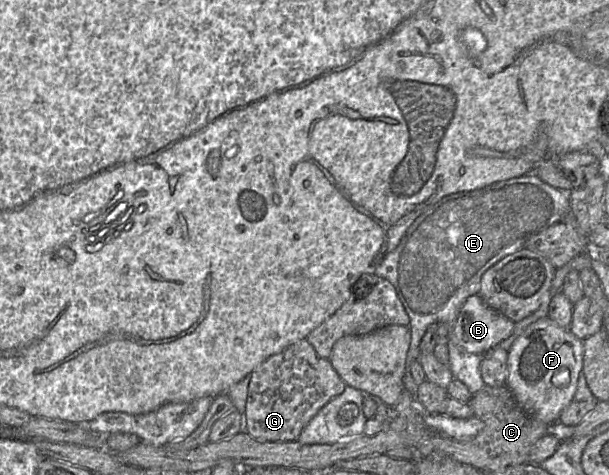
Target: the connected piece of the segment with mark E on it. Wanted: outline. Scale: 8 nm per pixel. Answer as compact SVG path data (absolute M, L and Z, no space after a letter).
M526 174L495 183L485 191L446 196L414 220L398 246L385 256L374 274L394 286L409 316L411 340L404 388L415 399L418 385L409 368L414 360L418 360L423 335L433 323L445 323L449 327L448 367L454 379L464 383L473 395L485 386L480 364L486 353L466 352L450 339L461 308L468 297L479 293L481 278L489 268L523 248L528 237L564 222L570 214L568 192L543 182L534 174Z

